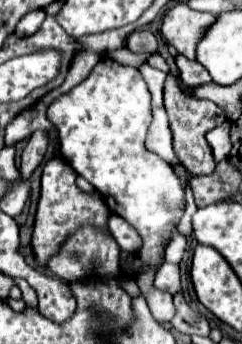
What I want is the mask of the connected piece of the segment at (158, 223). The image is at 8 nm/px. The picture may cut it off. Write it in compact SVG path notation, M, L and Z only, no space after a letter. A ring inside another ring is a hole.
M103 58L83 83L49 105L47 115L59 131L63 159L77 175L101 191L113 213L121 215L141 233L143 247L133 261L133 271L141 273L161 263L165 239L179 223L185 203L173 167L145 149L145 135L151 123L151 95L141 73L135 67Z

